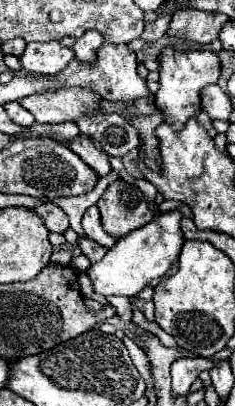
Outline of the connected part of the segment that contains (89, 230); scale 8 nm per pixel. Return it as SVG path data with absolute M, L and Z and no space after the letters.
M90 206L82 218L82 228L84 228L84 234L88 238L92 238L94 242L98 242L100 246L104 248L112 248L116 244L116 238L108 236L100 224L100 214L98 214L98 206Z

